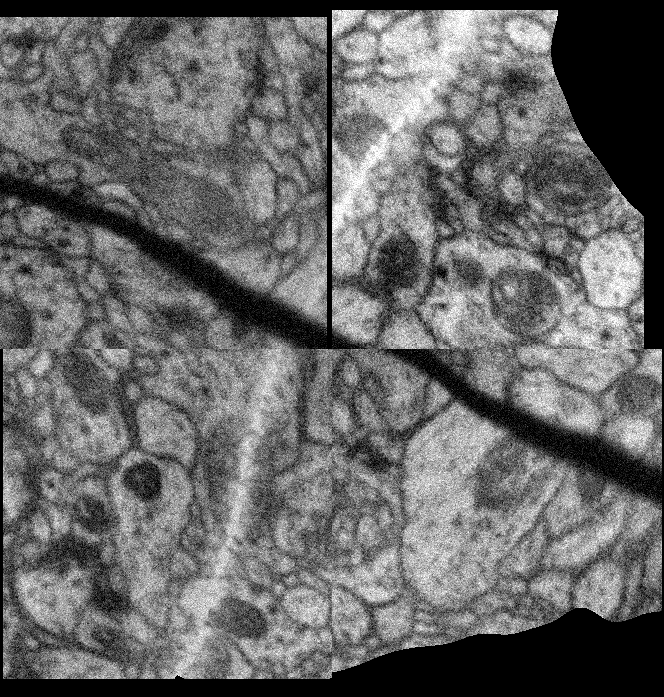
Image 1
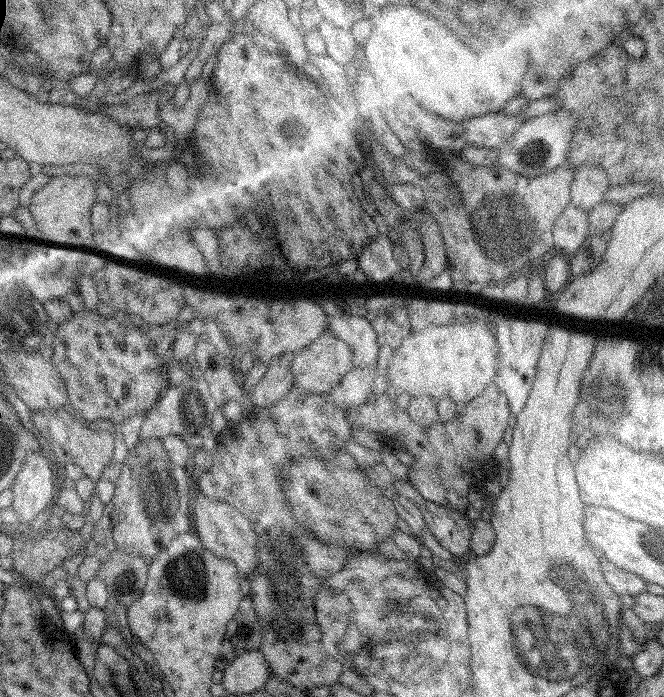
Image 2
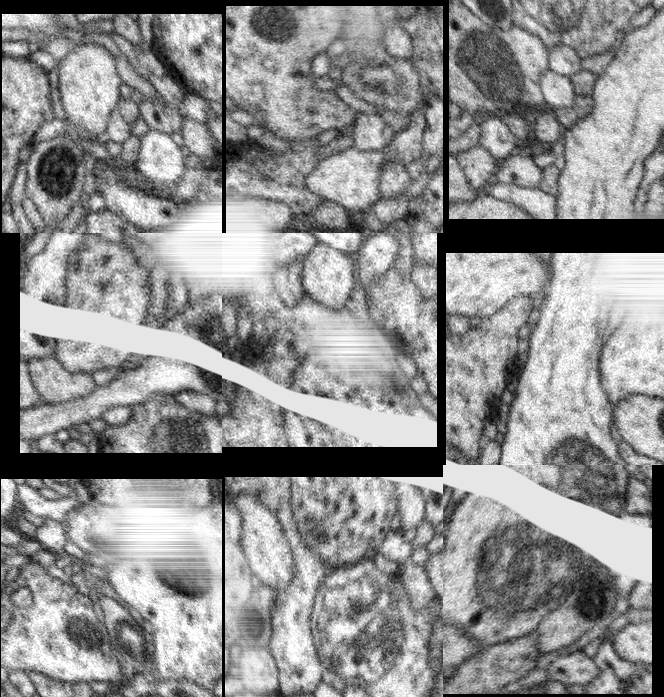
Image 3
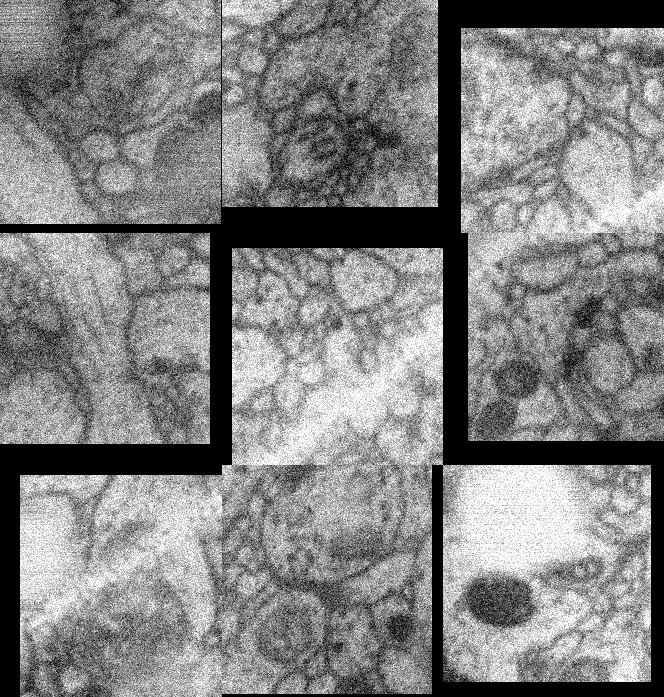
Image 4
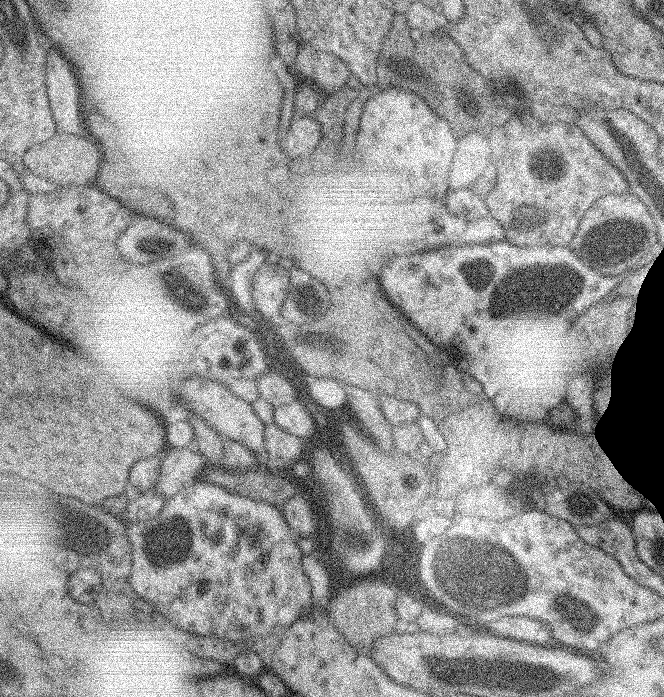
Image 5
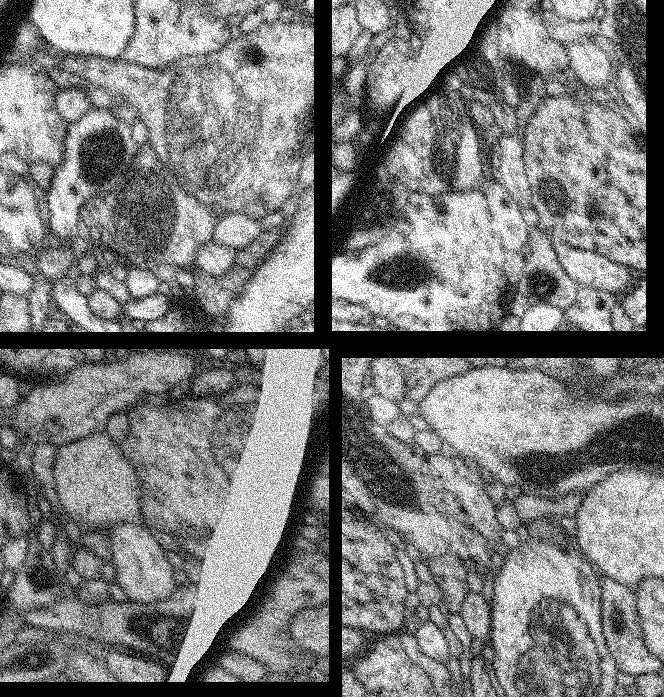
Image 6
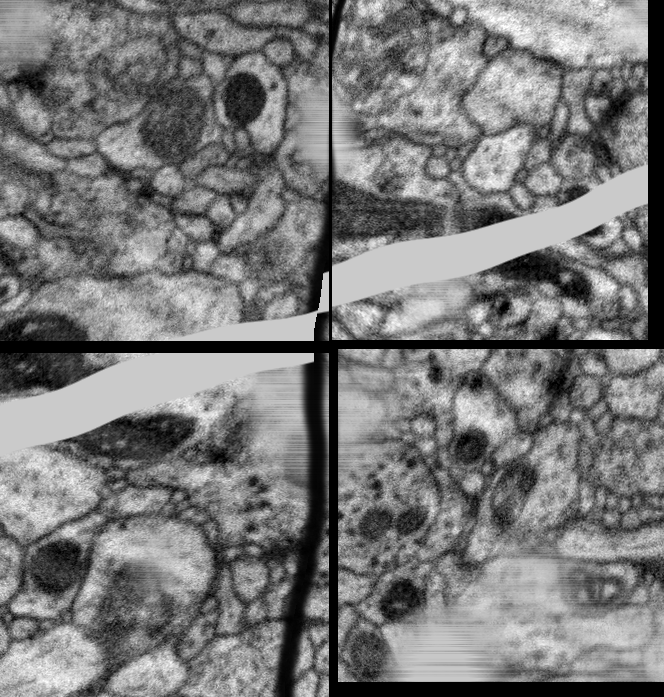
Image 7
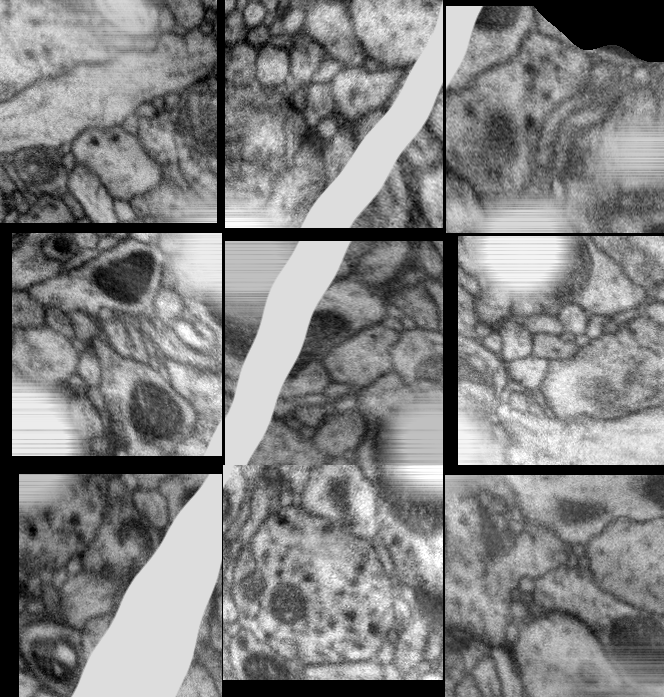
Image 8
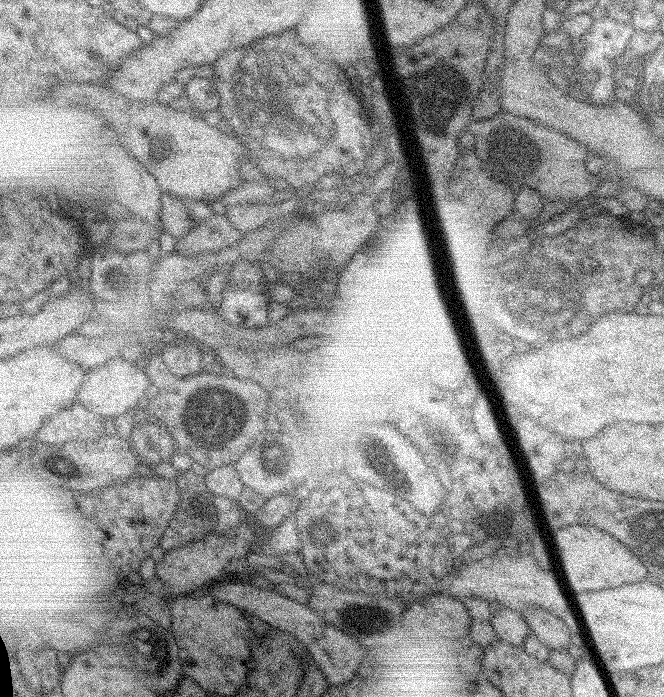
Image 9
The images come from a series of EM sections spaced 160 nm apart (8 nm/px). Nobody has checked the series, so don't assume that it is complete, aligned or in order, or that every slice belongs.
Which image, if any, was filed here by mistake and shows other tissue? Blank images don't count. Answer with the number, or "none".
5

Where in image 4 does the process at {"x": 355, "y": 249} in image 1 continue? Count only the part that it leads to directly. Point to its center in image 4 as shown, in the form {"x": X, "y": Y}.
{"x": 237, "y": 282}

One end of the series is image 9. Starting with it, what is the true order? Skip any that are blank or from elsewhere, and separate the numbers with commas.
9, 8, 7, 6, 4, 3, 2, 1

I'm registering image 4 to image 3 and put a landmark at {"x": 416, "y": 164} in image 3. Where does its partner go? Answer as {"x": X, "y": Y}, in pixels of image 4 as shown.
{"x": 300, "y": 277}

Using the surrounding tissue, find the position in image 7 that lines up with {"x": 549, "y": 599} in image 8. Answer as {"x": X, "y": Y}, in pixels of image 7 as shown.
{"x": 151, "y": 513}

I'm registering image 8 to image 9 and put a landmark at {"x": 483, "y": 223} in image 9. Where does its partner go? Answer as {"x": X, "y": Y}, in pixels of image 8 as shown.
{"x": 543, "y": 315}

